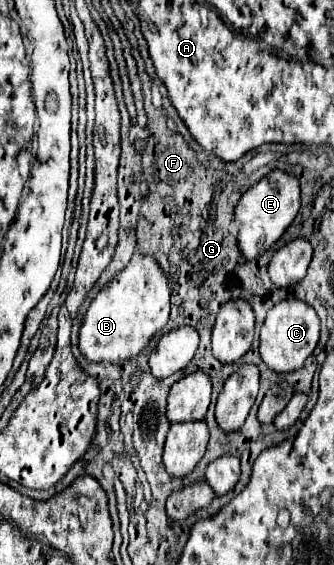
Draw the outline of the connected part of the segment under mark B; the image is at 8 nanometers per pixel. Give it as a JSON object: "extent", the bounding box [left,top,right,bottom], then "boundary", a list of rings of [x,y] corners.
{"extent":[79,252,171,364],"boundary":[[[135,252],[131,262],[121,272],[117,272],[115,278],[111,282],[107,282],[89,302],[89,308],[87,308],[81,328],[79,328],[79,350],[91,362],[107,360],[113,364],[121,364],[125,360],[131,360],[147,346],[147,342],[153,338],[153,334],[165,326],[163,320],[169,320],[169,296],[171,296],[171,290],[169,290],[165,272],[159,266],[159,262],[151,254]]]}

